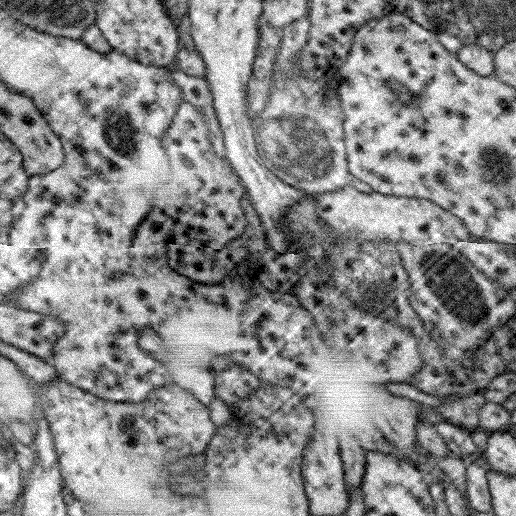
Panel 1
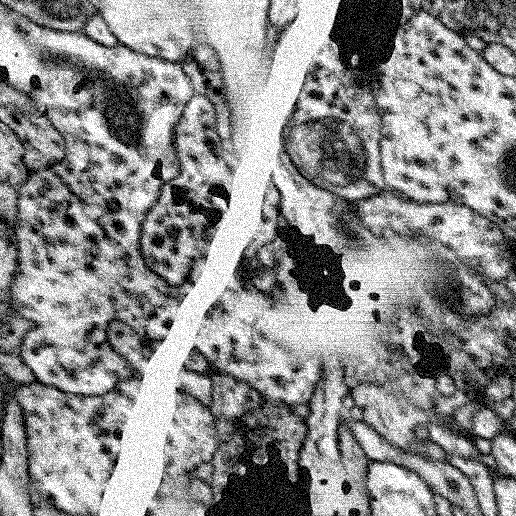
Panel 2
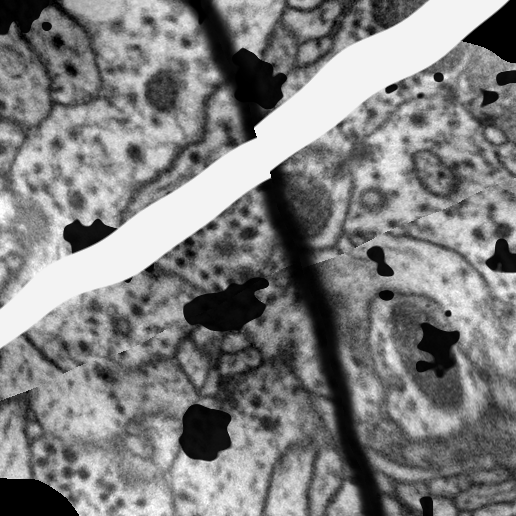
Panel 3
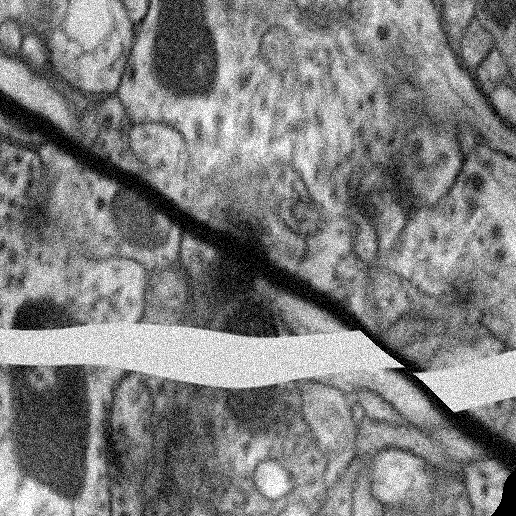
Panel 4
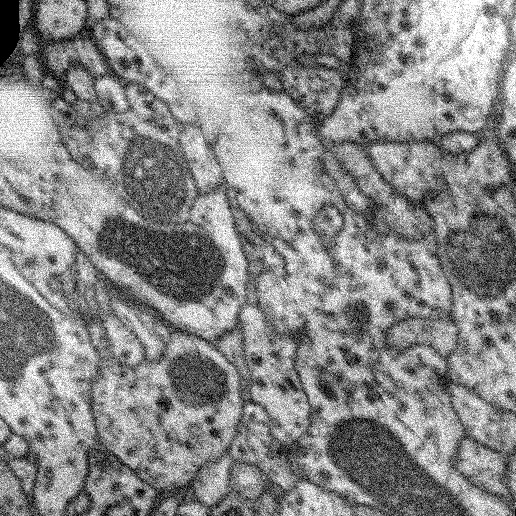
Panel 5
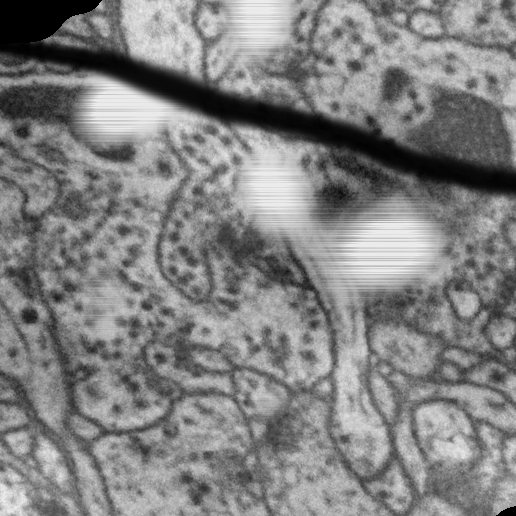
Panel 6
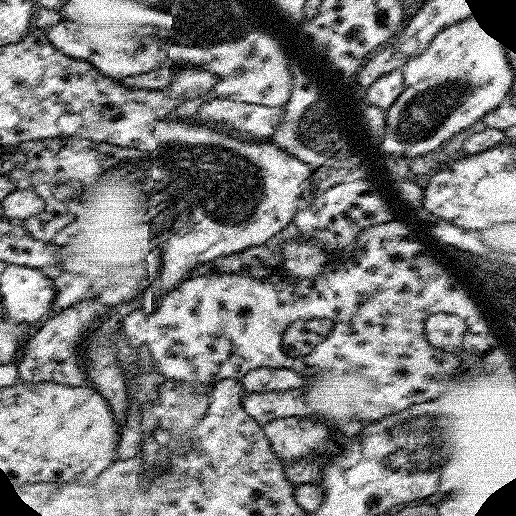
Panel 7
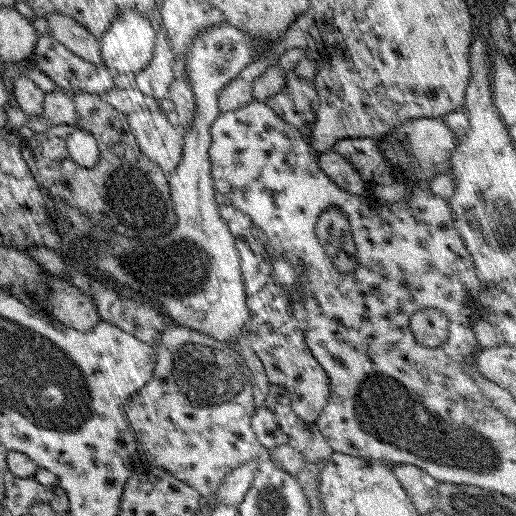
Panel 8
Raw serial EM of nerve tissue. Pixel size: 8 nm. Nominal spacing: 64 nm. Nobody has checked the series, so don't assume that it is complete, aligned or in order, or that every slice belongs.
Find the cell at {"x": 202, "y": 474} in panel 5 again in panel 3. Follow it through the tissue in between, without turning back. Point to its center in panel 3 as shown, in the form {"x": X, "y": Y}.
{"x": 318, "y": 24}

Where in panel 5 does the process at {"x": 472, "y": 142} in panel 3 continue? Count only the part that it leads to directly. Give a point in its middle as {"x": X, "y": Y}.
{"x": 38, "y": 365}

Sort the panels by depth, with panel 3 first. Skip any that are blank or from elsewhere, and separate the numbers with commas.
3, 1, 2, 6, 4, 8, 7, 5

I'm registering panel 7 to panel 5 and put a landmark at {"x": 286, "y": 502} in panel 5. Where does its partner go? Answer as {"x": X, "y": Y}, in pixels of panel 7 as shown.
{"x": 430, "y": 180}

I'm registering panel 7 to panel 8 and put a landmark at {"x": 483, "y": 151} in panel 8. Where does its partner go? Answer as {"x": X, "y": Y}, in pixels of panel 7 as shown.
{"x": 359, "y": 493}

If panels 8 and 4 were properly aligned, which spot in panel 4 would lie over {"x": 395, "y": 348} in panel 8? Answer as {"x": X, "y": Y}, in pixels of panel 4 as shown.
{"x": 242, "y": 74}

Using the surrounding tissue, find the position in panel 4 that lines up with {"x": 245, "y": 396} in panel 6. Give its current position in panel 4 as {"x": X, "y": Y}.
{"x": 391, "y": 281}

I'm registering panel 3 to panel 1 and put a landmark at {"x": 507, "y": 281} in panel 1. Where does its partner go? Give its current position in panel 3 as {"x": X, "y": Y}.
{"x": 479, "y": 345}

